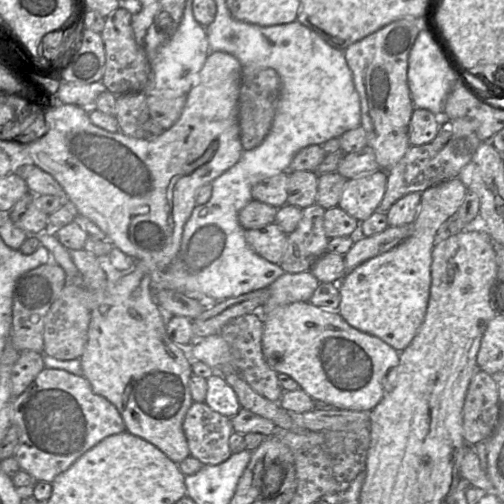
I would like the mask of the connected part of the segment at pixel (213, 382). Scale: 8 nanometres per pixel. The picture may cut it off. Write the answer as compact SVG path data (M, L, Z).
M219 373L207 378L207 393L204 401L212 410L229 418L234 417L241 405L233 388Z

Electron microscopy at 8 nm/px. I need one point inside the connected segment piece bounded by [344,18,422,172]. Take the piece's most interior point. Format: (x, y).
(379, 62)

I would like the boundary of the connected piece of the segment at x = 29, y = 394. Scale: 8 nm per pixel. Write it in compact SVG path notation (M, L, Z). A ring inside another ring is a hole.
M45 367L37 374L36 378L29 384L23 393L13 398L11 402L11 424L14 424L18 430L18 444L13 456L17 460L20 469L30 474L37 482L46 481L49 483L52 483L57 475L66 471L79 457L101 440L126 430L123 419L116 407L103 396L96 394L84 376L75 375L62 369Z

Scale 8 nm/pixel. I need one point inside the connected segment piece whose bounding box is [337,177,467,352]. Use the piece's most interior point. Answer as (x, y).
(387, 296)

